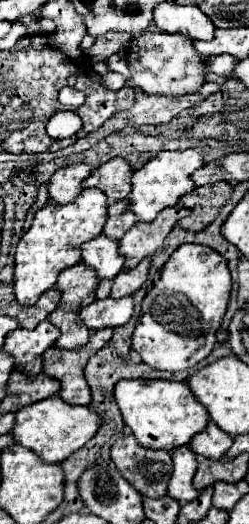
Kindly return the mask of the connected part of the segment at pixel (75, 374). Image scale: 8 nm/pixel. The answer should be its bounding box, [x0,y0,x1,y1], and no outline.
[42,329,112,405]

